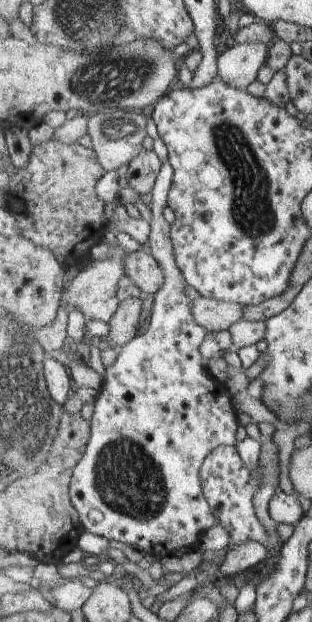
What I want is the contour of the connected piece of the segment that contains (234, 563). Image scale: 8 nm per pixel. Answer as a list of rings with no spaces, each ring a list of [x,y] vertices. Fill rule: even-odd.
[[[250,541],[231,551],[228,550],[228,554],[221,564],[220,578],[229,580],[233,574],[240,574],[240,572],[254,568],[268,556],[268,552],[271,552],[268,546],[258,541]]]

